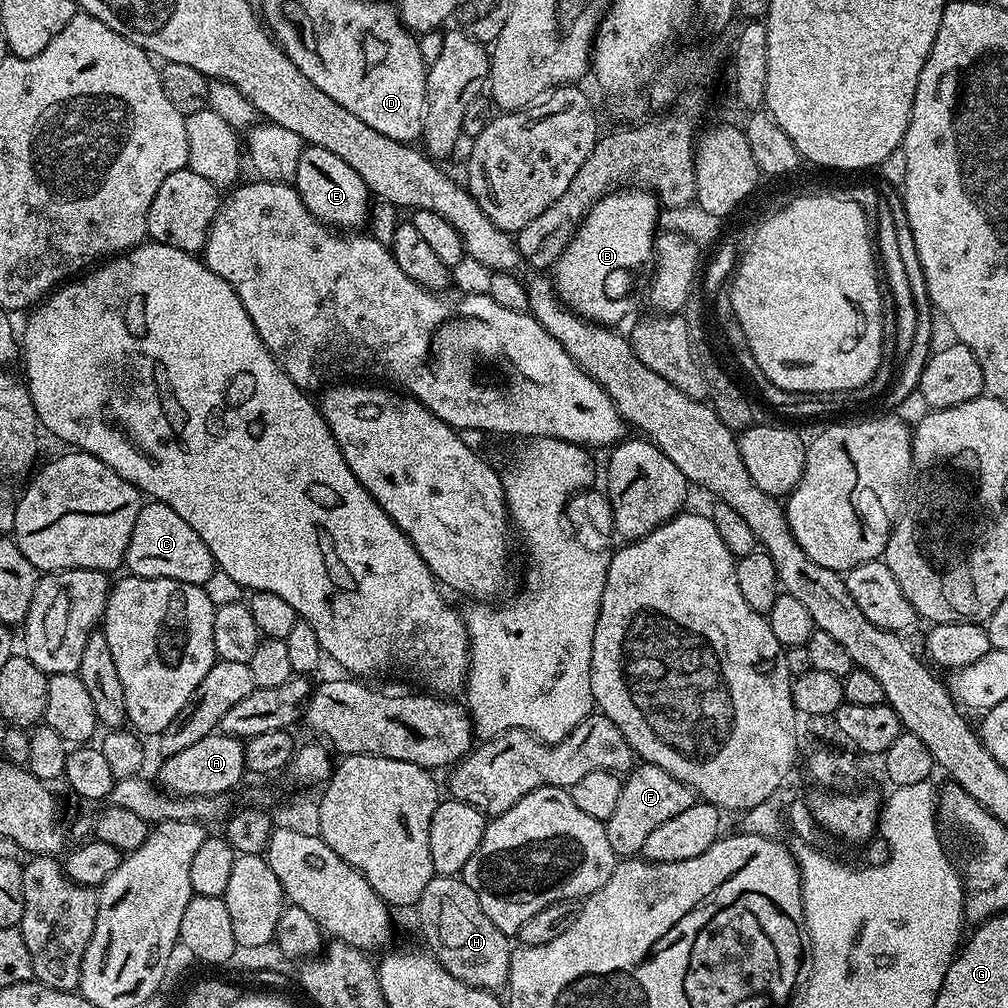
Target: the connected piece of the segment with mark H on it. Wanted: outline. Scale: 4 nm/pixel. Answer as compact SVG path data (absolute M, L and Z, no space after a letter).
M433 875L432 880L422 890L418 905L420 911L420 932L424 935L427 951L436 957L454 978L475 988L500 990L507 985L510 958L514 947L509 933L494 926L486 918L486 910L478 906L478 894L466 886L460 876Z

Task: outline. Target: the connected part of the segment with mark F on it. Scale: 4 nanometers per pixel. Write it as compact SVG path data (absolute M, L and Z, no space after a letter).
M637 763L623 777L618 806L614 806L614 814L610 814L610 818L604 821L610 850L614 850L617 858L639 857L646 846L646 838L657 826L674 818L674 814L682 814L682 810L690 810L690 806L697 803L697 800L689 784L678 782L678 778L674 778L674 774L666 774L662 766Z

